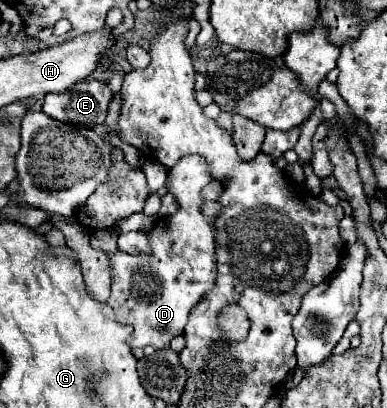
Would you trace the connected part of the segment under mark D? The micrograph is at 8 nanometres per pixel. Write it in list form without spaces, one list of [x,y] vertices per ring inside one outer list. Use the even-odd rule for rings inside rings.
[[[200,155],[182,157],[168,171],[166,181],[166,189],[176,199],[182,199],[182,203],[174,215],[158,219],[148,233],[150,255],[130,255],[124,251],[108,253],[112,261],[112,293],[108,297],[108,305],[114,309],[120,325],[134,327],[128,337],[130,347],[170,347],[170,341],[184,333],[192,307],[212,289],[216,281],[214,225],[212,219],[200,213],[200,191],[208,183],[208,163]]]

